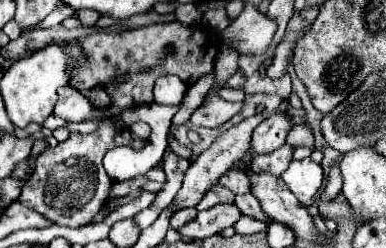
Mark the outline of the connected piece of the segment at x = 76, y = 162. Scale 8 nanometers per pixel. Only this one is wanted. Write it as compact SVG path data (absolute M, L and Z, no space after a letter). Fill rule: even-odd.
M102 120L100 130L92 134L72 132L68 140L58 142L54 148L44 148L44 152L36 160L32 180L28 180L28 184L24 186L18 202L26 208L42 212L56 224L64 224L70 228L88 224L104 208L114 186L114 180L106 174L102 166L104 154L108 152L108 148L114 146L130 146L134 150L140 150L146 146L146 140L134 136L130 130L122 130L116 134L112 120Z

